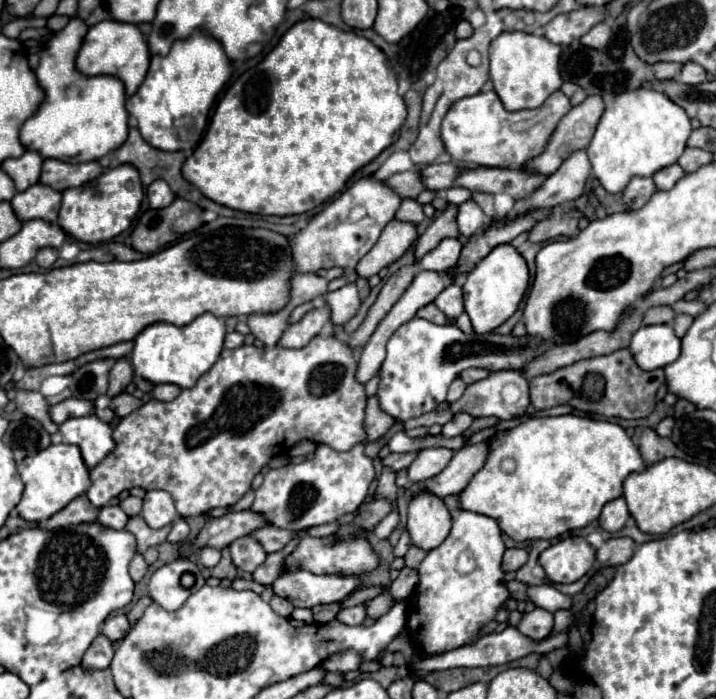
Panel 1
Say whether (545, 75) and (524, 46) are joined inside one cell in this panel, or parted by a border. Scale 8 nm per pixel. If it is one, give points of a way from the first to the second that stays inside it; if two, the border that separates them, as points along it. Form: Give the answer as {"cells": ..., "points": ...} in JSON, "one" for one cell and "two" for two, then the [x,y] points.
{"cells":"one","points":[[527,63]]}

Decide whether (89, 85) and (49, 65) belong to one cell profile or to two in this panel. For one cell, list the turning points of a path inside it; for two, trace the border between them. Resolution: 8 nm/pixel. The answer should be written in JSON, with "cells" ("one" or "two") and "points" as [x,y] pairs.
{"cells":"one","points":[[64,78]]}

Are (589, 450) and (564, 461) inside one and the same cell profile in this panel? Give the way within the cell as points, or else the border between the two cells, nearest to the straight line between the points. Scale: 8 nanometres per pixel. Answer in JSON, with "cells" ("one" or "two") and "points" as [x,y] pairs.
{"cells":"one","points":[[575,452]]}

